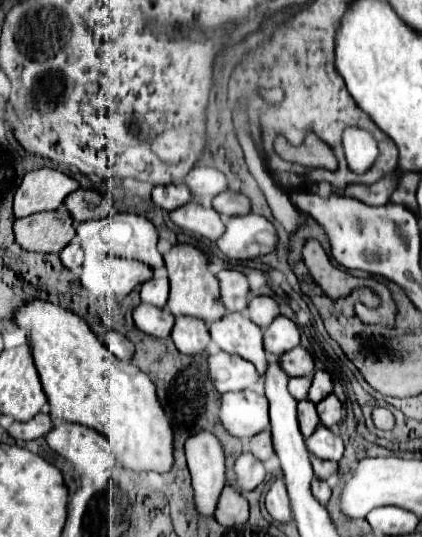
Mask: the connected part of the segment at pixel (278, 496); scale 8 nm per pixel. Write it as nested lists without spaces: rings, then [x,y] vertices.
[[[277,477],[271,483],[271,487],[265,495],[265,507],[275,521],[291,521],[293,515],[289,509],[289,497],[287,497],[287,489],[285,489],[285,483],[281,481],[281,477]]]

